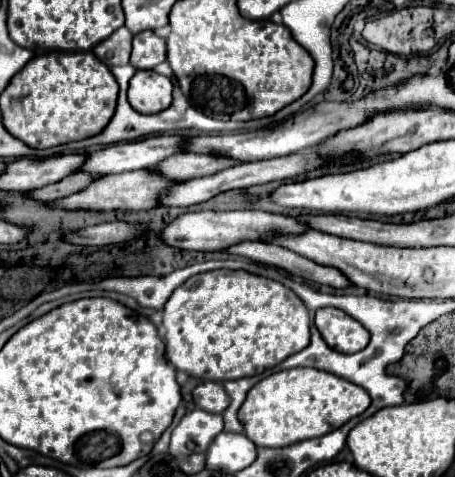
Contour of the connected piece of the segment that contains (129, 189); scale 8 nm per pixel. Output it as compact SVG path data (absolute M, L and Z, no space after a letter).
M134 170L134 172L122 172L122 174L110 174L102 176L100 182L92 182L84 190L70 194L66 198L54 200L48 204L48 208L62 208L62 210L94 210L94 212L110 212L110 210L148 210L154 208L158 196L172 186L172 180L152 176L146 170Z

